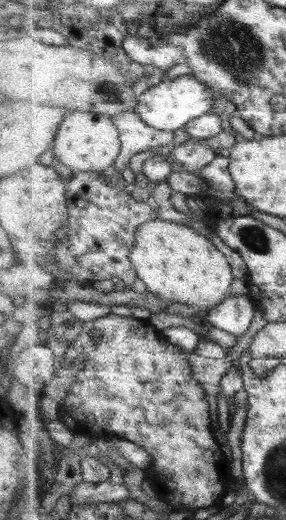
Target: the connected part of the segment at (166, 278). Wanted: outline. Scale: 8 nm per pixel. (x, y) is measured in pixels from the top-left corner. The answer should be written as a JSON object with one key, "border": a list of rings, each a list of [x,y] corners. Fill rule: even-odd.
{"border":[[[160,218],[143,224],[131,259],[150,293],[160,295],[164,301],[200,309],[198,317],[205,323],[205,316],[232,296],[234,270],[228,256],[216,248],[212,239],[188,224]]]}

